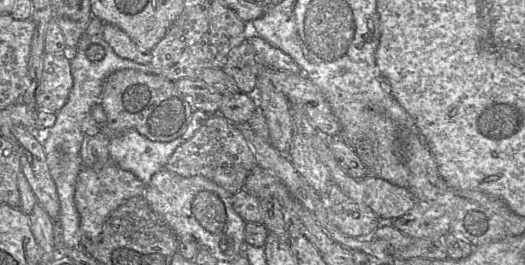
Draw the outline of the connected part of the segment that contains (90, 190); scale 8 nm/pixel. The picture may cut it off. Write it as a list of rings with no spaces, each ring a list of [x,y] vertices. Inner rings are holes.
[[[111,159],[100,170],[83,167],[77,182],[74,201],[80,216],[81,247],[96,244],[109,215],[122,203],[135,196],[143,196],[145,185],[132,172],[123,170]]]

